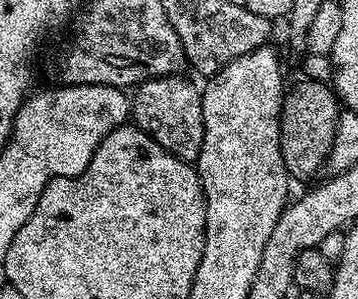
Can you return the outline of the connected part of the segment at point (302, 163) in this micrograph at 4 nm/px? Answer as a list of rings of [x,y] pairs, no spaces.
[[[310,77],[304,80],[304,83],[297,84],[292,91],[290,88],[284,94],[279,118],[281,157],[292,180],[311,179],[319,170],[324,170],[337,133],[337,121],[341,110],[339,96],[324,80]]]

